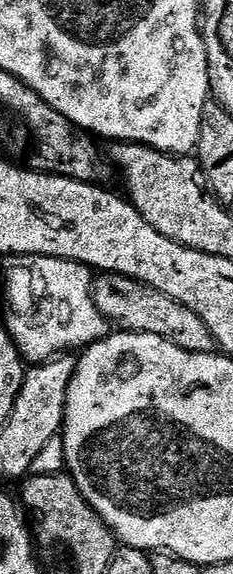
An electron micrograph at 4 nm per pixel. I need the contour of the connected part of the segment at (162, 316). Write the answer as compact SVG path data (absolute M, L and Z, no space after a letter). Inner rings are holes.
M103 272L94 279L91 295L108 323L115 325L116 322L119 325L116 327L124 331L161 336L194 354L210 354L216 349L213 332L205 320L197 316L197 312L185 308L185 304L157 292L151 286L144 286L142 282L135 282L120 274Z

